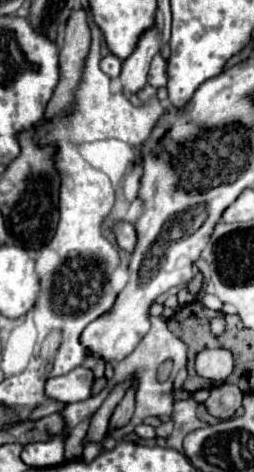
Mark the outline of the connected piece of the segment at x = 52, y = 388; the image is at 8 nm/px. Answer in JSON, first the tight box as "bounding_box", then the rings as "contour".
{"bounding_box":[44,366,94,404],"contour":[[[78,366],[78,368],[70,370],[68,374],[48,378],[44,390],[46,390],[46,396],[50,400],[58,400],[58,402],[70,404],[70,402],[88,400],[92,384],[94,384],[92,370]]]}

